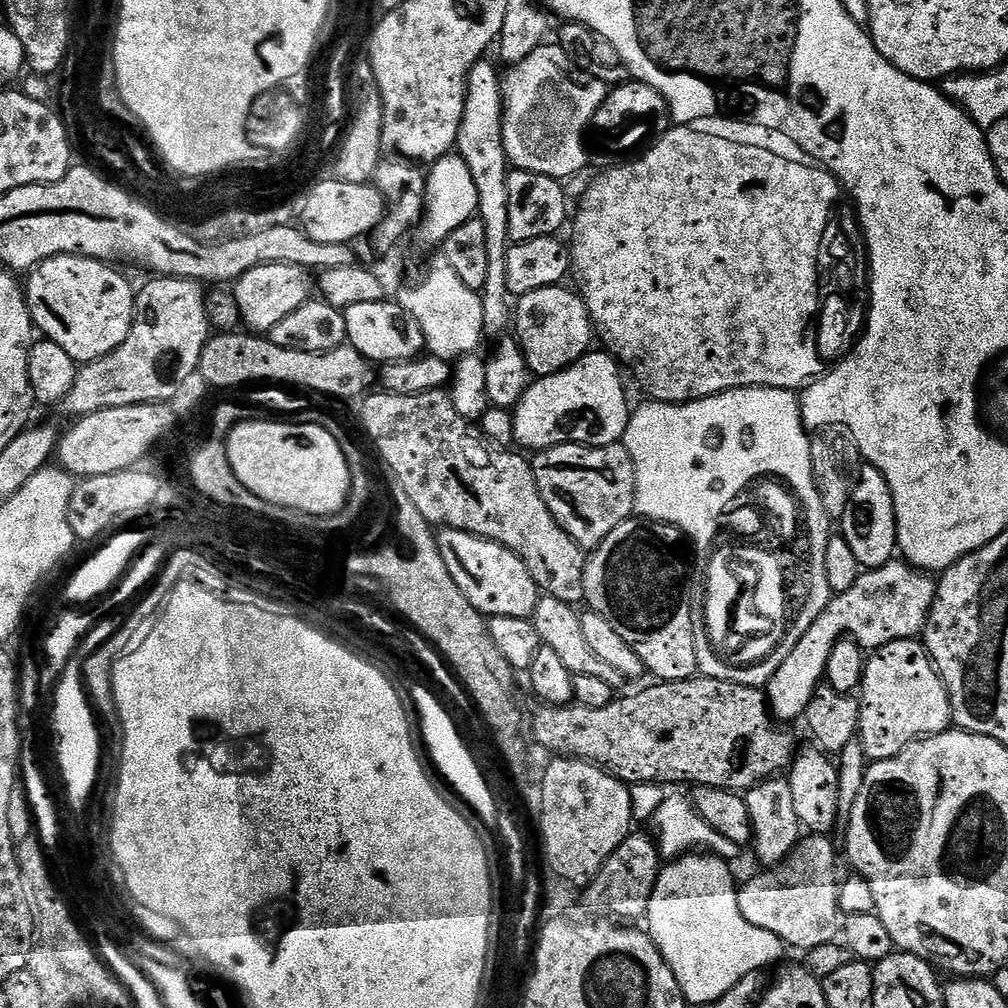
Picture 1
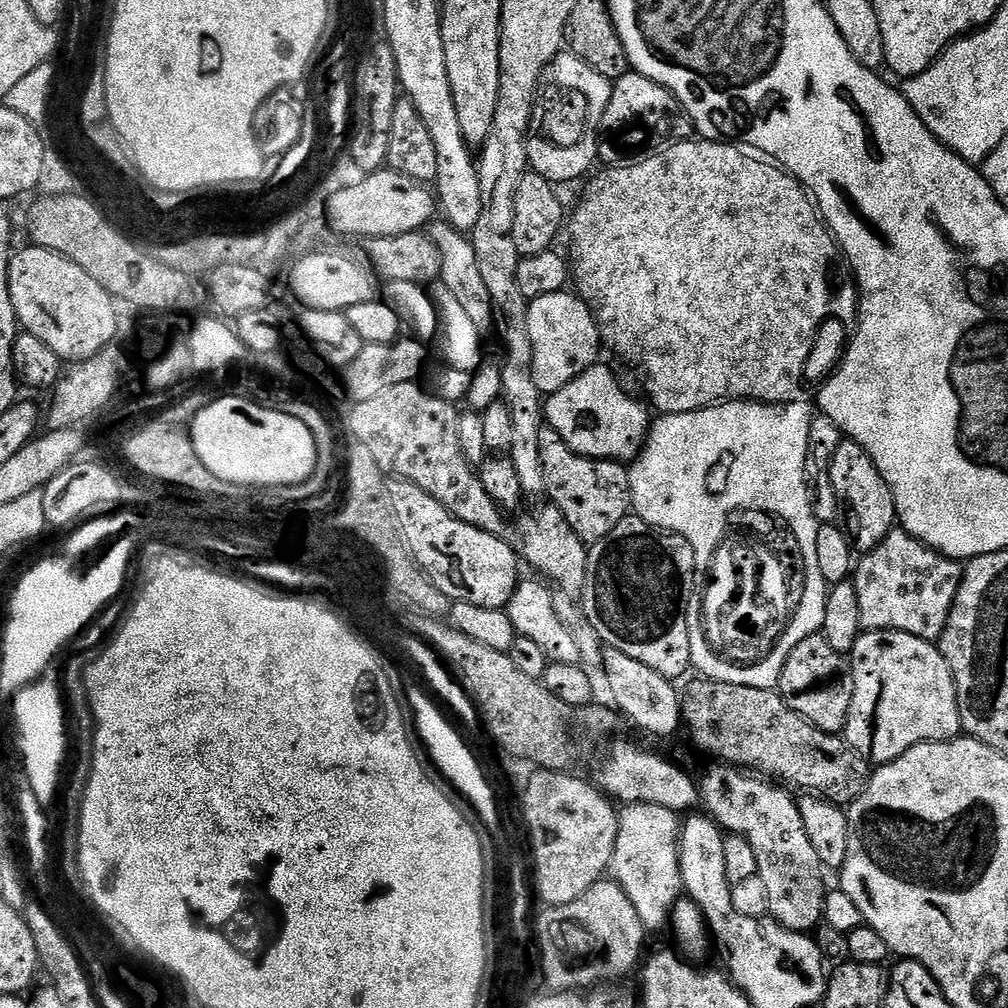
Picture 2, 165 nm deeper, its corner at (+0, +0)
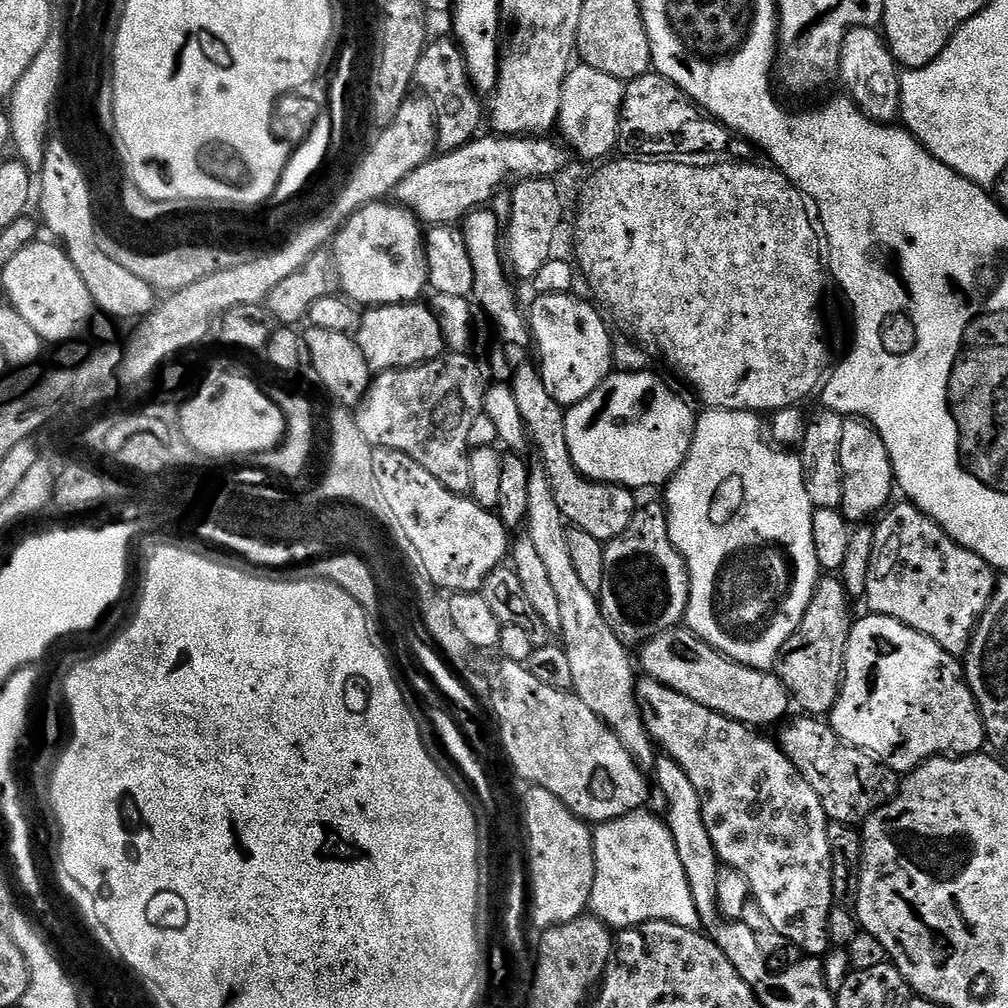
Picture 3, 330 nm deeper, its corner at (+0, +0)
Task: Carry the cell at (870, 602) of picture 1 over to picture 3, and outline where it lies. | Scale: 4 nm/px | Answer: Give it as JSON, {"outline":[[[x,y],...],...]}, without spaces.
{"outline":[[[911,502],[893,503],[879,517],[873,534],[873,553],[864,587],[863,599],[868,600],[867,611],[877,616],[894,618],[918,634],[926,634],[942,650],[954,657],[963,657],[968,651],[974,630],[996,589],[997,573],[978,554],[963,548],[952,540],[922,509]]]}

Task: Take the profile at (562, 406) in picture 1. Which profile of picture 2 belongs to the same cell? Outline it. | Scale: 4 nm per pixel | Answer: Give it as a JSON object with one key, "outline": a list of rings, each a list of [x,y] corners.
{"outline":[[[593,366],[586,369],[581,376],[574,378],[574,382],[562,386],[562,390],[553,392],[547,397],[544,405],[547,427],[551,431],[553,428],[556,431],[553,433],[567,442],[579,456],[588,456],[592,460],[635,461],[650,431],[649,409],[647,407],[644,409],[634,397],[624,393],[623,386],[616,381],[616,376],[610,369],[600,367]]]}

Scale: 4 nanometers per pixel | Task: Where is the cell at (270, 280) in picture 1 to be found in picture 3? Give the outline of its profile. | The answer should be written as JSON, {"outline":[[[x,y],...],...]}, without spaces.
{"outline":[[[377,202],[367,204],[365,208],[359,208],[334,237],[334,245],[336,244],[334,272],[337,277],[340,275],[340,284],[345,292],[343,295],[360,306],[410,304],[419,301],[424,288],[426,292],[430,284],[428,259],[424,256],[425,243],[426,236],[422,231],[421,221],[399,203]]]}

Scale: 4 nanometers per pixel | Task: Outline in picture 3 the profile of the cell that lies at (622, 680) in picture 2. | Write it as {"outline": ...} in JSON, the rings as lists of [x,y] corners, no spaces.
{"outline":[[[647,678],[637,679],[636,705],[642,716],[642,722],[650,734],[653,745],[663,755],[674,758],[674,762],[678,762],[678,766],[682,766],[682,770],[686,770],[686,778],[690,778],[690,782],[694,785],[694,790],[698,790],[700,809],[702,810],[702,822],[706,822],[706,830],[710,834],[710,842],[714,842],[717,861],[721,865],[738,870],[738,874],[742,874],[742,878],[746,878],[748,891],[751,899],[754,901],[755,907],[756,904],[760,907],[760,912],[764,915],[765,922],[782,939],[789,940],[796,948],[801,948],[804,951],[801,953],[805,957],[823,957],[830,948],[828,916],[832,913],[834,907],[832,899],[832,855],[830,854],[830,838],[828,837],[828,825],[830,821],[826,810],[822,810],[822,802],[818,798],[818,794],[814,794],[814,786],[810,786],[810,782],[806,782],[806,778],[802,778],[802,774],[798,774],[798,770],[790,762],[790,758],[786,758],[786,754],[775,739],[767,740],[766,737],[759,736],[756,733],[759,731],[755,727],[740,724],[737,720],[726,718],[706,706],[698,706],[698,702],[690,702],[690,698],[686,698],[666,686],[662,686],[657,680],[649,680]]]}

